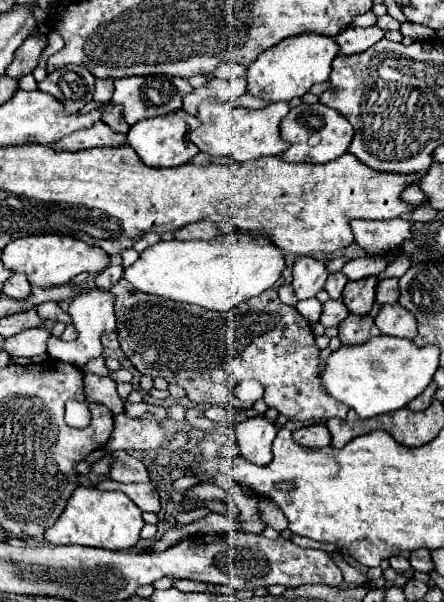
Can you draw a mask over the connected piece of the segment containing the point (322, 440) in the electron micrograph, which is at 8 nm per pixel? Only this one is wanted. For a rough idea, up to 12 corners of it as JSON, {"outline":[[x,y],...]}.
{"outline":[[314,423],[292,433],[302,447],[330,445],[326,423]]}

